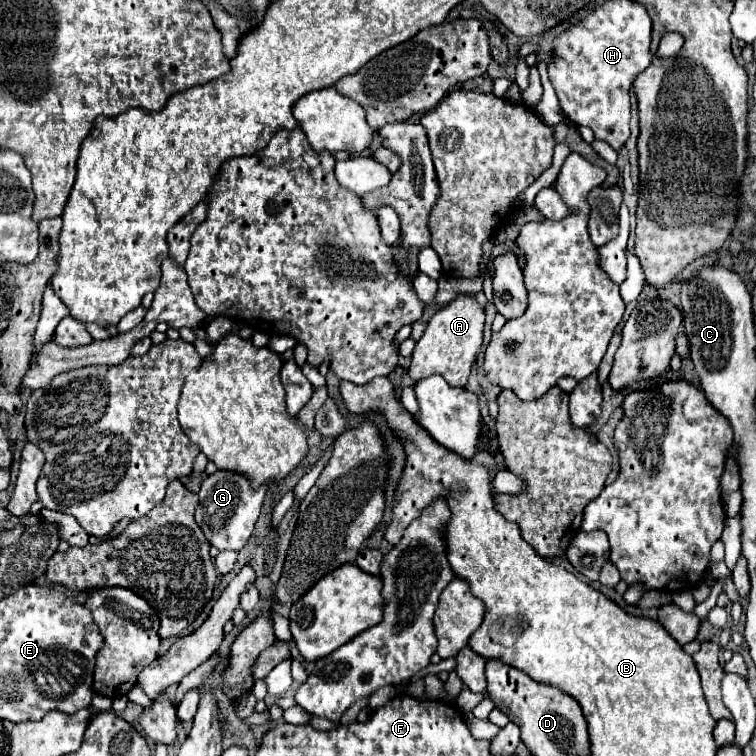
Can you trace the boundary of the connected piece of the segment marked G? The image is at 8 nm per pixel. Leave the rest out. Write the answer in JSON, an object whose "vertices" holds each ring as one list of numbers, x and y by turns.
{"vertices":[[217,470,213,476,207,476,199,490,199,506,195,510,195,522,203,530,209,544,215,546,217,550,241,550,255,528,265,492,267,486,253,490,249,480,235,472]]}

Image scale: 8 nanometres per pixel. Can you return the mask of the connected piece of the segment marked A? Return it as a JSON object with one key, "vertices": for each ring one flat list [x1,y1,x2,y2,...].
{"vertices":[[459,294,453,302,449,302,443,310,435,312,435,316,431,318,425,334,413,348,411,366,407,374,415,382,419,382,421,378,427,378,429,374,441,374,449,382,449,386,463,388,467,384,471,366,475,364,481,352,483,324,485,324,485,312,477,304,475,296]]}

